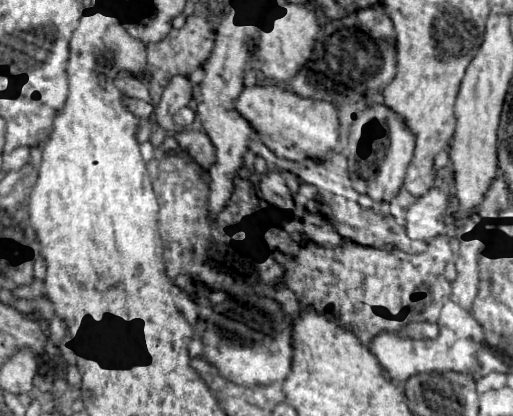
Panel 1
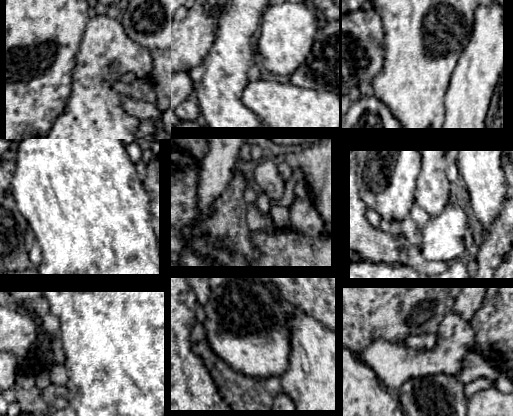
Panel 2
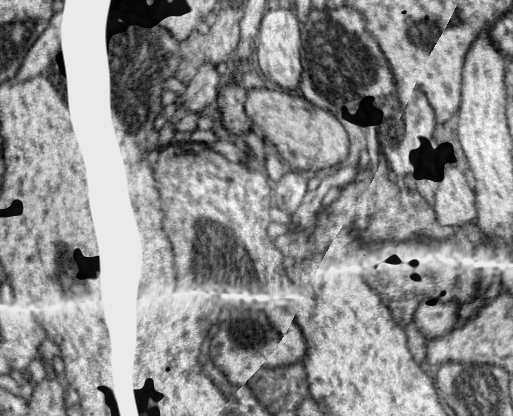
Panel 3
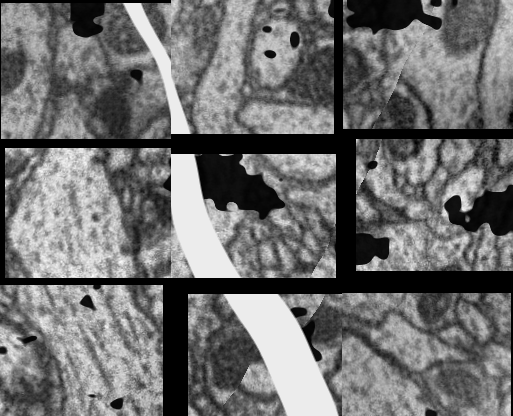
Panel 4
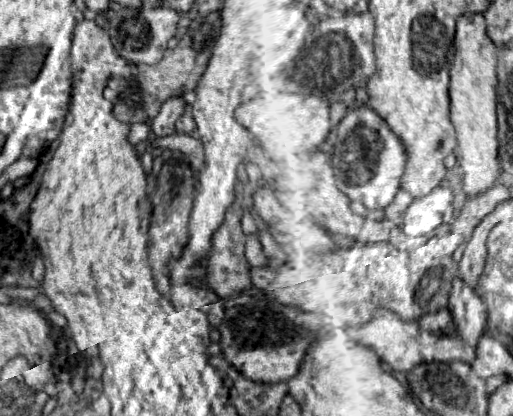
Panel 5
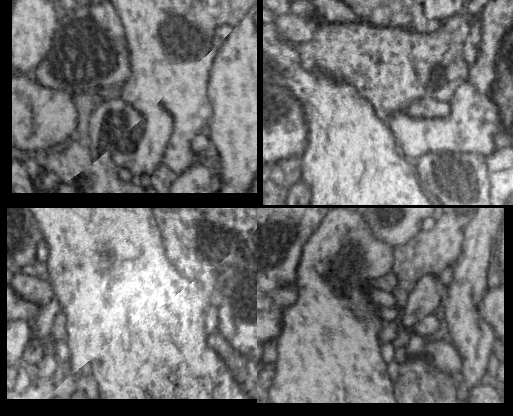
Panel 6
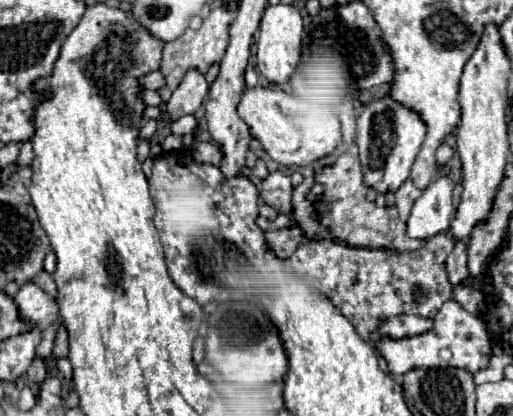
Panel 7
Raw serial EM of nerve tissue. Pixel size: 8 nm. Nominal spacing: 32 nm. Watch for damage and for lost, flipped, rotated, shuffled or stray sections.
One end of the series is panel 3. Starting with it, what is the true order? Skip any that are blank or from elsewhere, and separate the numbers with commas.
3, 7, 6, 1, 2, 5, 4

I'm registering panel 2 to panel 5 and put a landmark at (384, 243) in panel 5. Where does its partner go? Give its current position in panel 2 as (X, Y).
(401, 264)

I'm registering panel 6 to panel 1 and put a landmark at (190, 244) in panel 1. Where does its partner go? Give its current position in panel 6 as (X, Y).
(186, 231)

